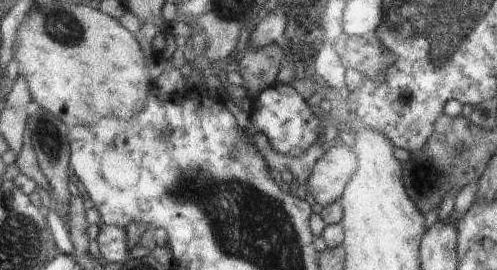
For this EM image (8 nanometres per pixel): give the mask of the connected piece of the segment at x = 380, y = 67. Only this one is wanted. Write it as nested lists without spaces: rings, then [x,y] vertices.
[[[342,32],[335,39],[335,50],[345,69],[362,73],[374,83],[382,83],[396,55],[384,47],[378,33],[365,36],[351,36]]]

